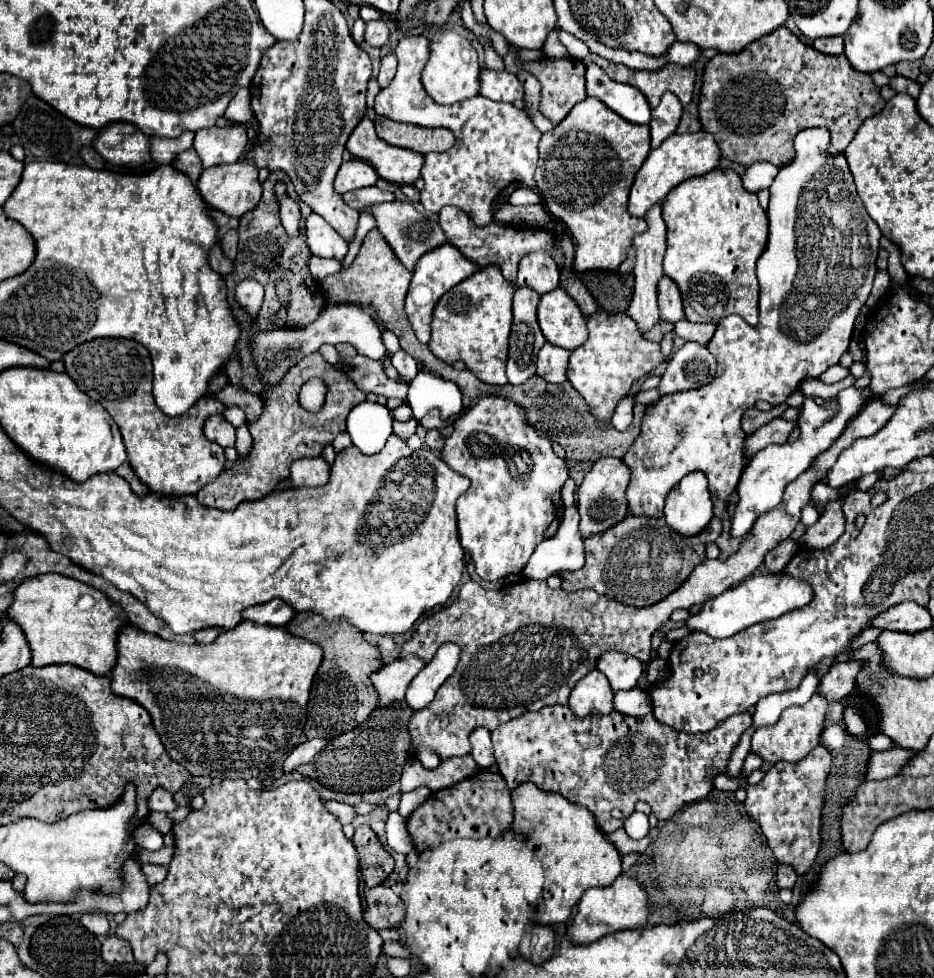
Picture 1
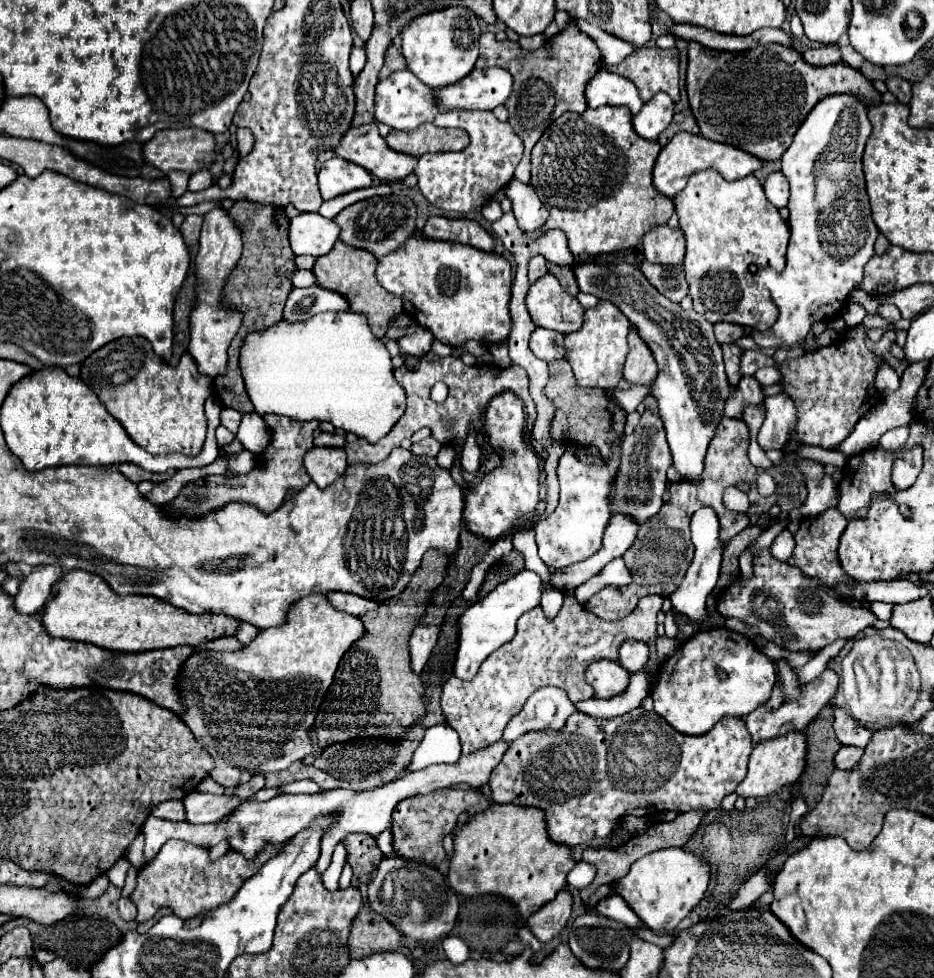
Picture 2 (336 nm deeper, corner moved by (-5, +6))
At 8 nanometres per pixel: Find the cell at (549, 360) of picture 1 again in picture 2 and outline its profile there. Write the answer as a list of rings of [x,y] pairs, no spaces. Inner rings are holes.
[[[538,327],[538,329],[534,329],[534,333],[530,337],[530,349],[536,357],[540,357],[544,361],[562,359],[564,357],[564,335],[556,333],[552,329]]]

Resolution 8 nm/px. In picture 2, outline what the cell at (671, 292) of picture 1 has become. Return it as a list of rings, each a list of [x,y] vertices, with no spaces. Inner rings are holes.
[[[658,225],[656,229],[650,229],[642,237],[642,249],[644,257],[652,263],[662,265],[682,265],[684,259],[684,233],[682,229],[672,229],[668,225]]]

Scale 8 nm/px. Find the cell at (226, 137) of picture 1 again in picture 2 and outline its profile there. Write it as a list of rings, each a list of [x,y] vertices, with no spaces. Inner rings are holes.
[[[198,171],[190,177],[190,183],[188,183],[188,191],[202,191],[206,187],[212,185],[212,175],[210,171]]]

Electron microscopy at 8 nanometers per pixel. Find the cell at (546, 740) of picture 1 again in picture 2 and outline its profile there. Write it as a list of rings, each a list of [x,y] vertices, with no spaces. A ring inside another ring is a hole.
[[[636,707],[636,709],[628,711],[626,715],[620,715],[620,717],[614,717],[614,719],[596,719],[596,717],[590,717],[590,715],[584,715],[584,713],[572,713],[568,717],[566,725],[560,731],[552,731],[552,729],[530,731],[530,733],[518,737],[516,741],[512,741],[508,751],[504,753],[500,765],[490,773],[488,785],[492,789],[492,801],[494,803],[514,803],[514,805],[522,805],[522,807],[538,807],[538,809],[542,809],[546,825],[548,825],[548,835],[552,837],[552,841],[556,841],[560,845],[568,845],[568,847],[590,845],[594,839],[608,837],[612,833],[612,827],[626,815],[644,817],[644,815],[662,813],[662,811],[682,813],[682,811],[700,809],[700,807],[704,807],[704,809],[718,809],[722,799],[726,795],[734,793],[736,785],[746,777],[746,767],[748,767],[748,757],[750,757],[752,747],[754,747],[752,745],[752,737],[750,737],[750,733],[748,733],[748,729],[746,729],[746,725],[744,725],[744,721],[740,717],[724,717],[706,735],[690,737],[690,735],[676,733],[676,729],[672,729],[660,715],[656,715],[654,711],[646,711],[642,707]]]

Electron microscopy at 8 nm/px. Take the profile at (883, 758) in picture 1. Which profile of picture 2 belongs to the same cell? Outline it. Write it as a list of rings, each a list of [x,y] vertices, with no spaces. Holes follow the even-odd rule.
[[[840,747],[834,757],[836,769],[852,769],[852,765],[856,765],[860,761],[862,753],[864,751],[860,747]]]

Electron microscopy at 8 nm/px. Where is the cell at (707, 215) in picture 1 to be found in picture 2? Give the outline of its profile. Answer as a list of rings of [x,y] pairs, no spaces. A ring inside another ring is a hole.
[[[698,171],[688,179],[684,191],[674,197],[674,207],[680,217],[680,229],[686,233],[684,273],[690,283],[690,297],[694,299],[694,309],[702,313],[710,323],[726,321],[748,329],[766,331],[776,321],[778,307],[770,291],[760,287],[758,271],[762,271],[764,267],[784,269],[790,229],[786,221],[782,221],[778,209],[766,199],[760,181],[754,175],[736,181],[726,181],[716,171]]]

